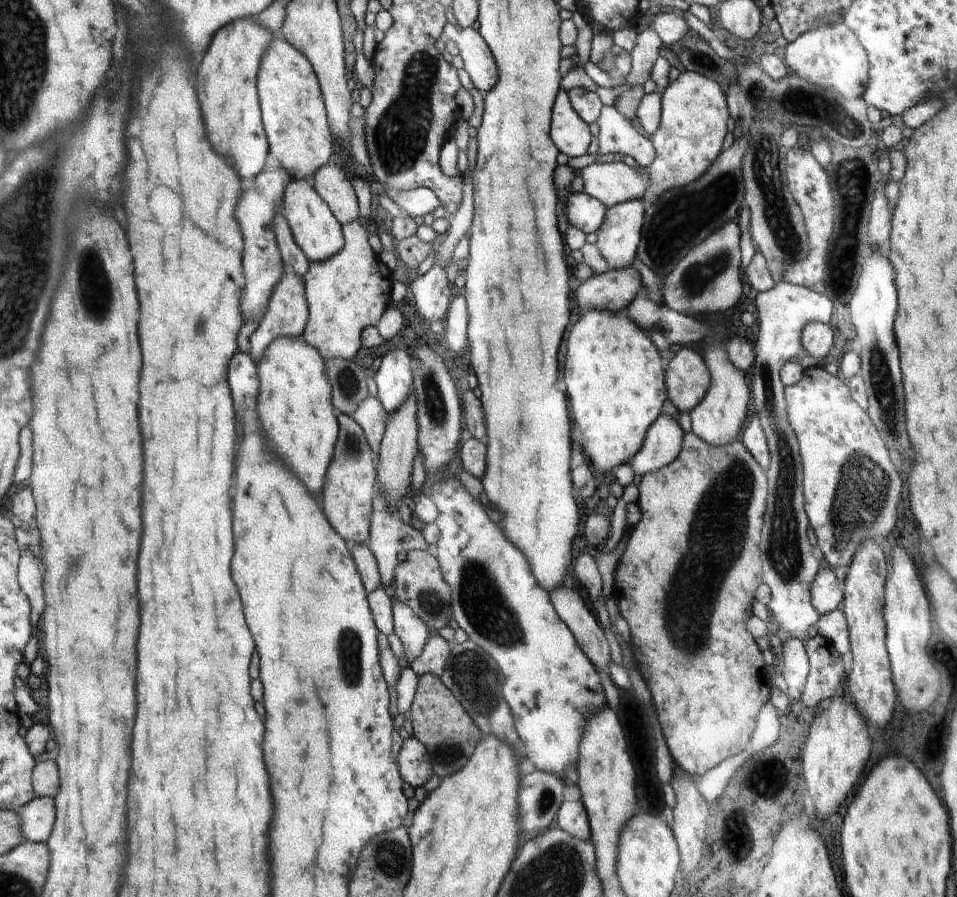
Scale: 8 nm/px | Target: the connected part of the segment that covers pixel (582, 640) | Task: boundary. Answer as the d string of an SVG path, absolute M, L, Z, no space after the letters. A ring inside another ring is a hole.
M562 585L554 592L549 592L554 608L560 620L572 630L578 644L585 651L585 655L594 661L594 666L610 677L609 662L612 658L611 645L608 638L604 638L602 628L598 626L590 608L582 602L582 598Z

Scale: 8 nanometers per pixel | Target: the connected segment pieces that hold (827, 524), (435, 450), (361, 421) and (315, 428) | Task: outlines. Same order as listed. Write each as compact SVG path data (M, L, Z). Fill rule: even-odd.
M823 366L804 369L803 377L793 385L785 386L790 425L797 434L805 462L805 508L817 536L817 544L828 566L849 567L857 558L858 548L868 534L888 534L896 524L896 502L900 498L902 480L894 470L883 437L869 413L864 412L850 396L846 384L830 376Z
M418 346L416 350L418 368L413 376L413 392L416 396L417 423L418 423L418 450L423 456L423 466L426 474L435 473L440 466L444 466L452 456L454 448L458 444L458 436L462 430L462 408L460 400L452 382L452 376L448 374L443 358L432 350L432 346Z
M370 395L352 417L364 429L374 452L378 452L388 420L388 413L382 408L380 401Z
M282 336L274 340L256 362L261 386L257 408L262 408L262 428L270 432L274 452L282 456L285 464L314 494L320 494L324 486L338 438L338 420L330 402L325 361L321 353L301 337Z

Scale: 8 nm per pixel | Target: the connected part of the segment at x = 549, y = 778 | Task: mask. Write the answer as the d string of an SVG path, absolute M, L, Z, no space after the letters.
M534 770L521 775L522 832L543 832L555 825L558 811L564 802L562 792L566 781L554 773Z

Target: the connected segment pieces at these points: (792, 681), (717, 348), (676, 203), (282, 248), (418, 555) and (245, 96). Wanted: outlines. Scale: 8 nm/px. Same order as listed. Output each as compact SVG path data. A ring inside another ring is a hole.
M788 638L783 643L784 668L782 668L782 674L788 686L786 694L791 702L800 699L802 688L809 674L809 656L806 656L806 651L798 638Z
M714 321L709 322L708 326L710 326L710 336L706 338L705 343L702 343L702 356L709 365L709 371L713 373L713 384L702 402L692 412L689 412L689 415L692 432L696 436L710 445L724 446L728 442L736 441L740 426L744 424L746 416L749 415L750 390L744 380L742 370L730 361L726 323Z
M748 132L741 136L740 140L733 142L732 146L722 152L722 160L719 158L709 167L709 170L695 183L683 188L672 188L659 193L656 203L650 204L643 199L645 204L645 226L642 231L641 247L638 248L638 258L642 264L646 264L650 270L657 274L663 283L674 267L684 258L684 255L697 244L700 244L716 228L730 220L735 220L744 214L744 186L742 186L742 160L748 148Z
M280 209L274 220L274 229L276 230L276 246L278 246L280 258L282 258L285 266L284 271L296 272L304 278L306 272L308 272L309 262L306 260L304 252L296 246L289 224Z
M410 549L407 558L401 564L397 564L394 582L391 587L391 596L409 604L410 608L422 617L429 625L429 629L436 631L448 626L450 620L450 586L444 578L440 562L436 556L430 556L429 551Z
M244 16L222 28L214 37L212 46L198 70L198 92L202 92L202 108L206 108L206 126L210 128L210 140L218 152L230 156L238 164L242 178L254 178L269 165L269 141L262 124L261 108L257 93L257 76L260 60L265 58L273 33L266 28L257 16Z

